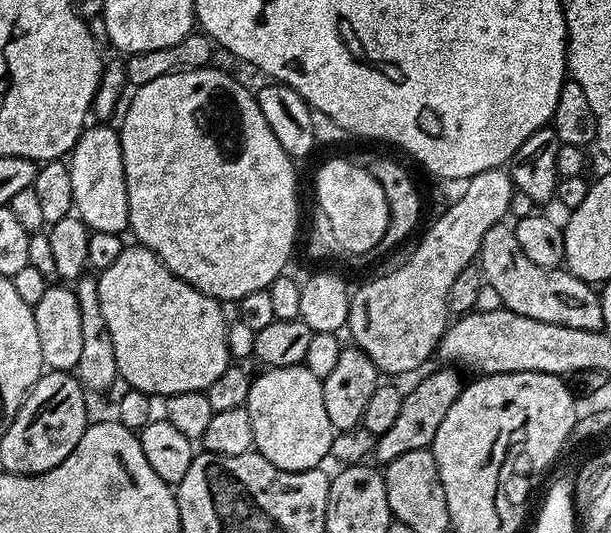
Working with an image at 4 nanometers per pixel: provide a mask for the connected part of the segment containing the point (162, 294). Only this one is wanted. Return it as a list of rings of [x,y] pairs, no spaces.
[[[140,245],[126,246],[123,253],[119,253],[115,265],[111,265],[107,270],[100,272],[96,276],[99,293],[99,305],[102,306],[103,317],[106,318],[106,329],[110,331],[112,344],[115,347],[115,363],[118,365],[118,376],[129,382],[128,386],[134,391],[142,391],[147,396],[168,397],[179,393],[191,393],[192,391],[208,391],[211,381],[216,381],[222,375],[223,369],[231,366],[231,356],[227,349],[227,318],[221,312],[222,304],[211,295],[203,294],[199,289],[195,289],[189,283],[184,283],[177,275],[172,275],[170,271],[161,264],[157,254],[147,247]]]

